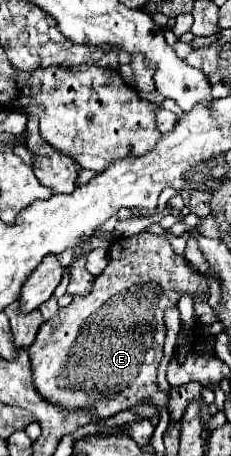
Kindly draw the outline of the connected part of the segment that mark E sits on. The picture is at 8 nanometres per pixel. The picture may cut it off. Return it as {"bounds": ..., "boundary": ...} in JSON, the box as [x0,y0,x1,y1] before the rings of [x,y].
{"bounds":[29,232,209,420],"boundary":[[[139,232],[129,238],[115,238],[109,246],[109,266],[95,278],[89,296],[73,296],[69,306],[59,308],[51,320],[41,324],[35,342],[29,346],[33,382],[41,398],[63,410],[89,410],[97,420],[99,416],[105,420],[127,410],[143,398],[151,398],[157,408],[167,406],[169,394],[157,388],[157,366],[163,356],[165,340],[163,314],[169,306],[177,304],[183,292],[191,292],[193,298],[199,298],[209,292],[209,286],[203,276],[187,268],[185,260],[173,252],[167,236]]]}

